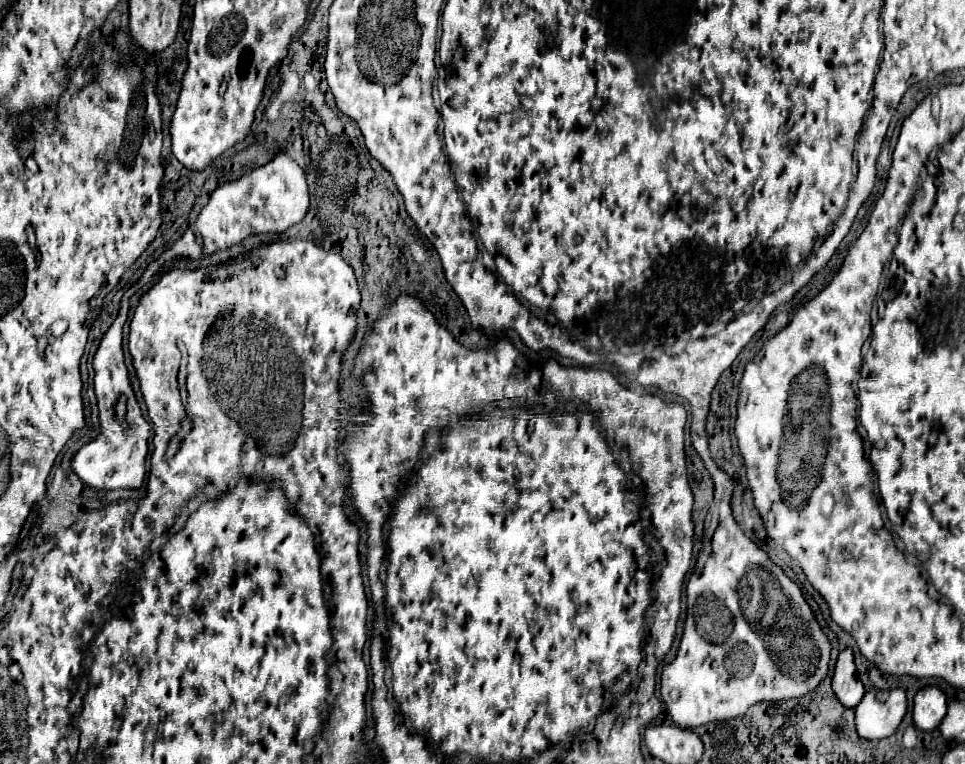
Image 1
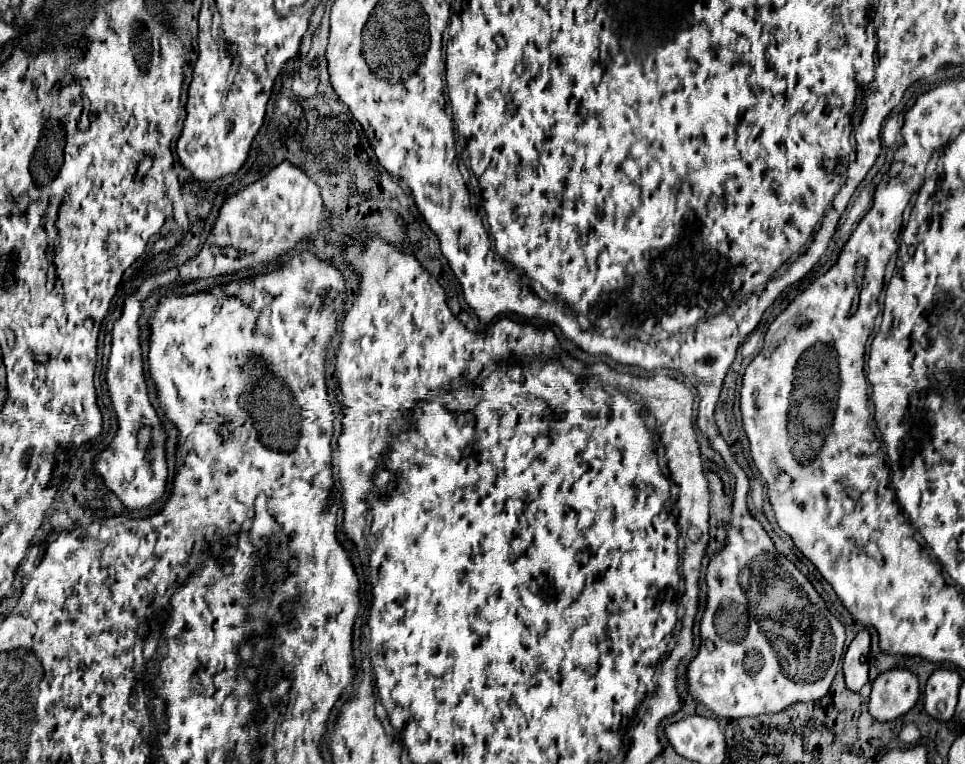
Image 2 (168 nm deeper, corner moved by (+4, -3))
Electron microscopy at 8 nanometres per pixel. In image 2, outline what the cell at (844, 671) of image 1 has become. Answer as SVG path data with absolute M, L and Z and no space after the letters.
M860 631L854 641L848 645L844 655L844 681L846 689L858 693L868 683L868 649L870 649L870 633Z

